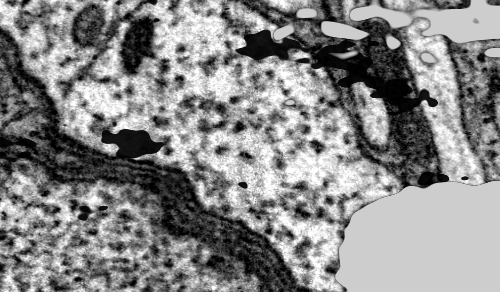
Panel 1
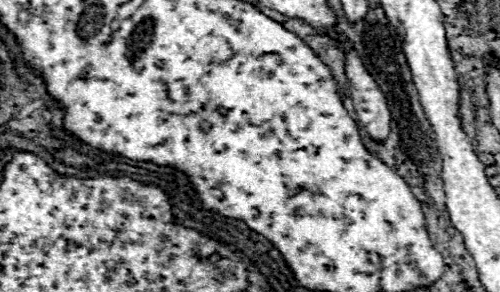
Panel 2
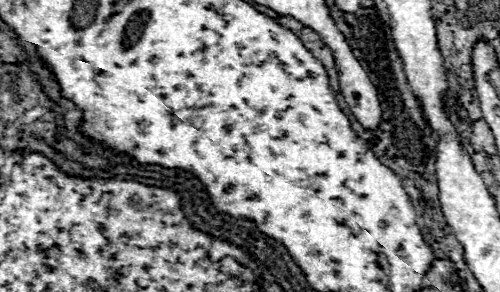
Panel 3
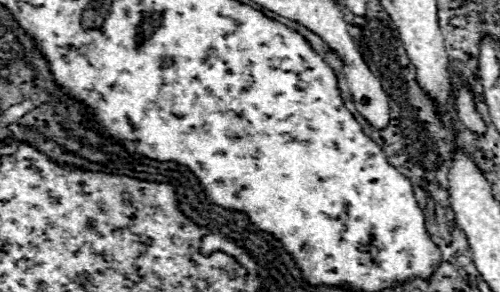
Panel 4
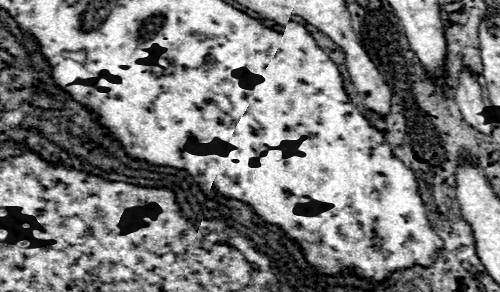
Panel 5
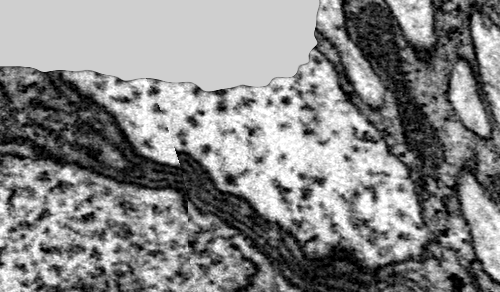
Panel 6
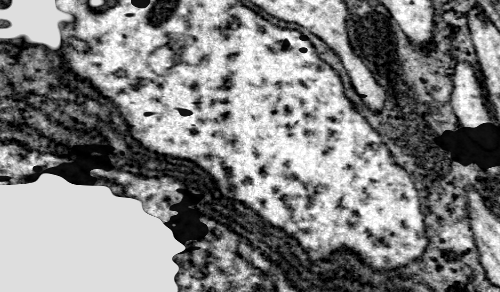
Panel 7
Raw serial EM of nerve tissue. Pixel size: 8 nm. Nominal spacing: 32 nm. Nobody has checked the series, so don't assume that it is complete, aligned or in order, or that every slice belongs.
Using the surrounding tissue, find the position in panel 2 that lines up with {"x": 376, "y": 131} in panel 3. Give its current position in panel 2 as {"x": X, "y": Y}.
{"x": 385, "y": 136}

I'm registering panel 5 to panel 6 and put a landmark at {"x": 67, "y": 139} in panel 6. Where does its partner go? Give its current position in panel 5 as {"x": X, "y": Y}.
{"x": 62, "y": 137}

